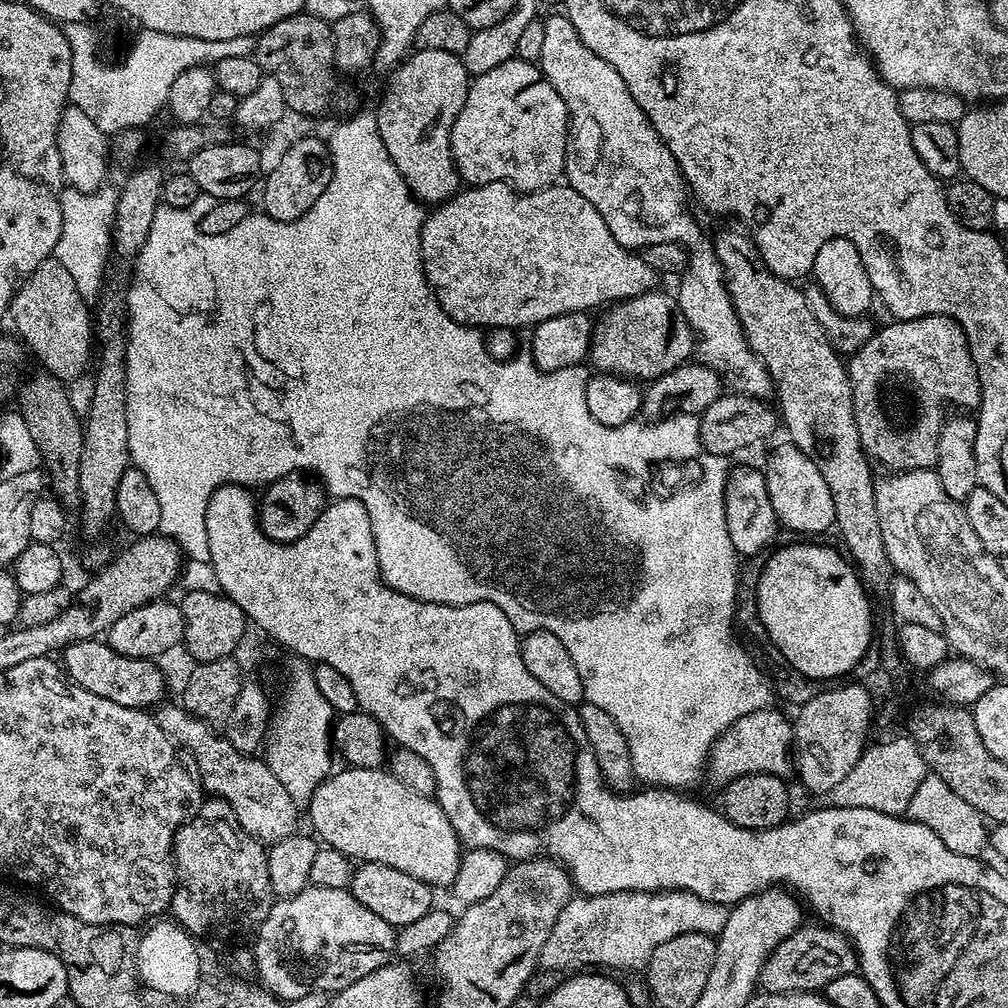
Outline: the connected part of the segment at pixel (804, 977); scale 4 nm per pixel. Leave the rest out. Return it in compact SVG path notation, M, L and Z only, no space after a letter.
M831 926L820 927L824 928L800 927L768 955L758 981L763 991L819 993L834 978L857 971L858 957L851 940Z

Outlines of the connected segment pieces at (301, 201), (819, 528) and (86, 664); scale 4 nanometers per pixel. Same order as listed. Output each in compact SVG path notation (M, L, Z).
M304 136L296 140L280 156L280 161L263 177L263 215L278 222L294 222L306 215L318 202L320 195L330 186L332 177L332 155L327 143L316 136Z
M791 442L780 444L768 456L768 465L763 465L764 481L766 490L770 494L770 502L774 506L774 514L781 525L784 524L792 532L824 532L835 525L834 503L830 494L830 489L826 486L826 481L822 478L821 471L817 469L810 458L796 448Z
M100 638L67 644L62 656L62 667L68 679L90 690L90 694L98 694L98 698L110 698L110 702L118 702L118 706L145 710L155 709L165 699L164 672L156 660L126 658Z

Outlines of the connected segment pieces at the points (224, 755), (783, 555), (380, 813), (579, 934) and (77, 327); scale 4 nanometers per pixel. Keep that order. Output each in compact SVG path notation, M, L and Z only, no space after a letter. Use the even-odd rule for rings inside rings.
M164 702L155 709L158 726L181 749L192 755L196 763L195 775L205 793L225 800L234 810L241 828L265 846L278 843L282 838L297 835L296 823L302 820L298 801L286 794L286 786L274 778L274 770L263 759L255 755L240 753L206 720L191 716L179 703Z
M788 544L785 546L785 548L780 548L777 550L776 553L773 554L772 557L769 558L768 561L764 564L764 569L760 572L760 581L756 584L756 608L758 611L760 611L760 620L762 623L764 623L764 628L766 631L768 631L768 636L770 639L772 639L772 644L774 647L777 648L778 651L781 652L782 655L785 656L786 659L789 660L790 663L793 664L794 667L797 668L798 671L801 672L804 676L809 676L812 680L828 680L824 682L832 682L835 680L832 680L835 678L835 676L844 676L847 674L848 671L851 670L852 667L855 666L856 663L859 662L860 659L863 658L864 655L868 652L868 647L872 644L872 608L870 605L868 605L868 596L869 593L866 591L865 585L862 583L861 577L858 575L857 569L853 567L851 563L843 555L842 557L839 556L838 553L835 552L832 548L827 548L824 544Z
M383 767L341 769L322 781L307 801L311 831L352 862L394 866L394 870L402 870L402 874L410 874L433 889L447 889L458 874L462 845L435 799L414 794L410 786L398 782Z
M611 892L610 894L602 894L601 896L585 896L577 895L569 900L568 905L562 910L562 914L558 914L558 922L554 922L554 930L550 930L550 938L546 938L546 946L542 946L540 958L538 961L539 967L553 968L556 972L567 973L569 970L588 970L592 964L601 964L601 969L612 970L608 968L616 968L615 970L640 970L645 967L650 958L650 954L654 954L654 950L658 950L658 946L662 946L662 942L670 942L670 938L674 938L678 934L690 934L691 932L701 932L710 937L715 937L722 930L722 926L726 926L726 918L728 917L729 909L722 904L714 902L706 902L702 898L698 898L689 892Z
M54 258L43 260L17 287L12 298L10 320L16 323L15 335L36 351L44 363L43 371L65 382L82 375L88 359L94 356L94 316L90 308L88 312L88 304L78 286L74 286L70 270Z

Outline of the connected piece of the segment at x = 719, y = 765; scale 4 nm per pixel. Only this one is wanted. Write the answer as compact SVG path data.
M769 706L738 718L712 744L706 761L707 775L712 775L720 786L746 774L774 774L787 777L794 768L794 724L776 709Z

